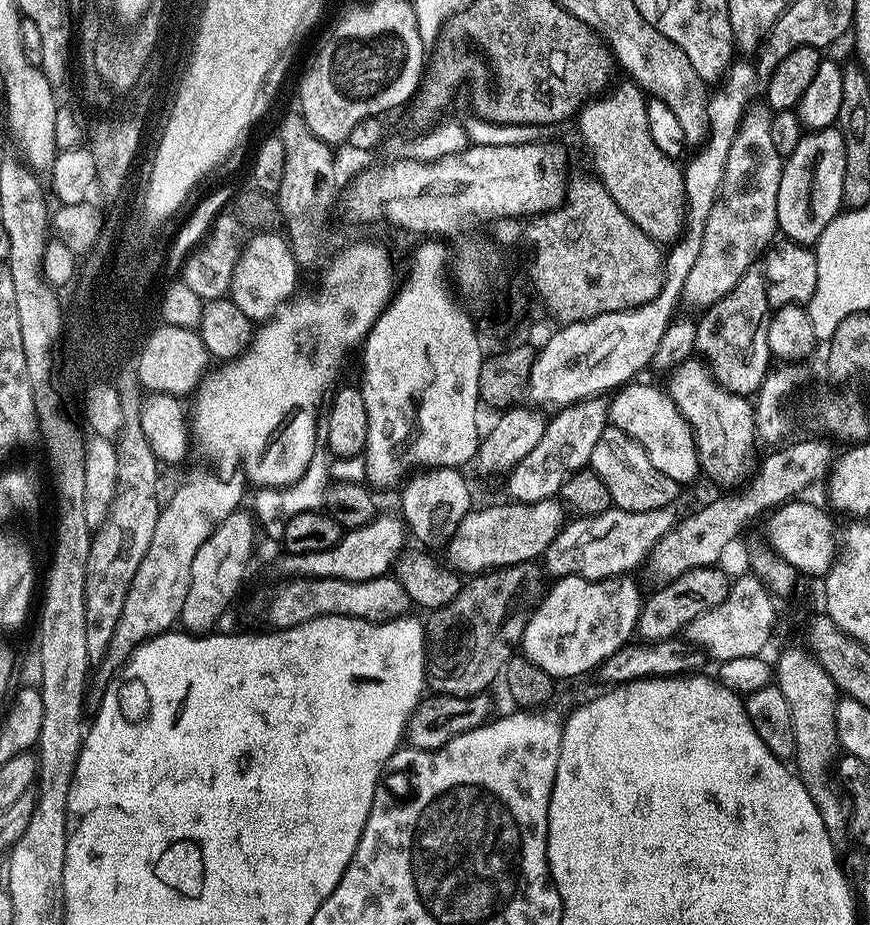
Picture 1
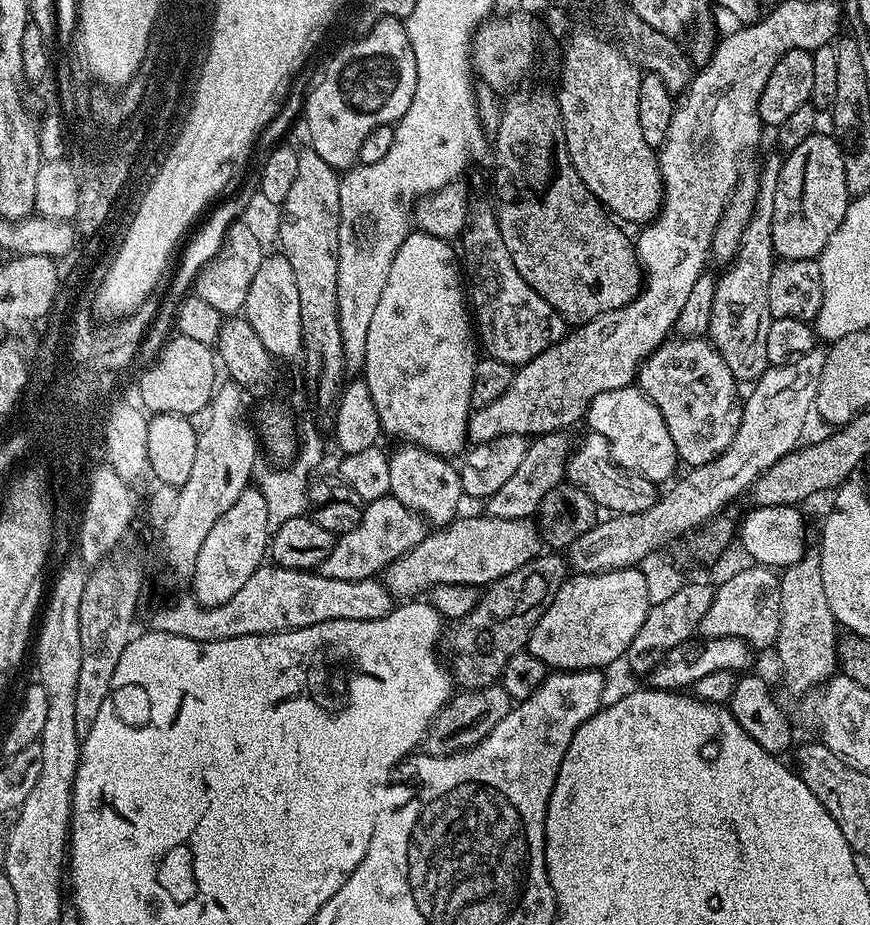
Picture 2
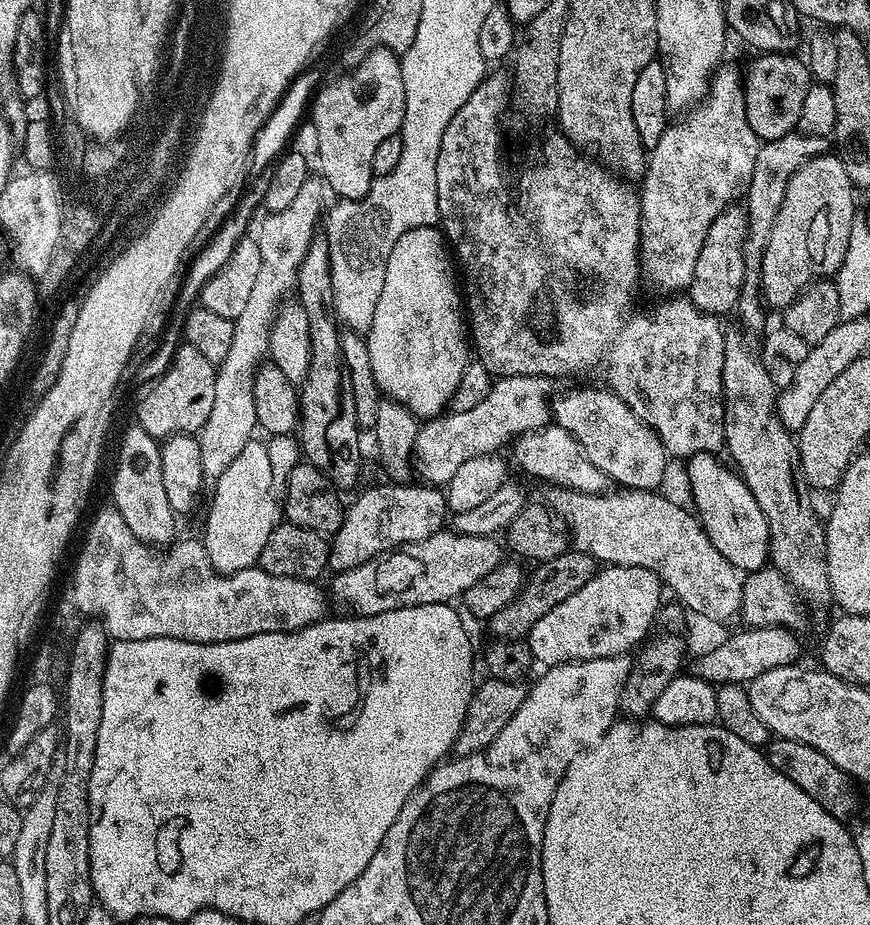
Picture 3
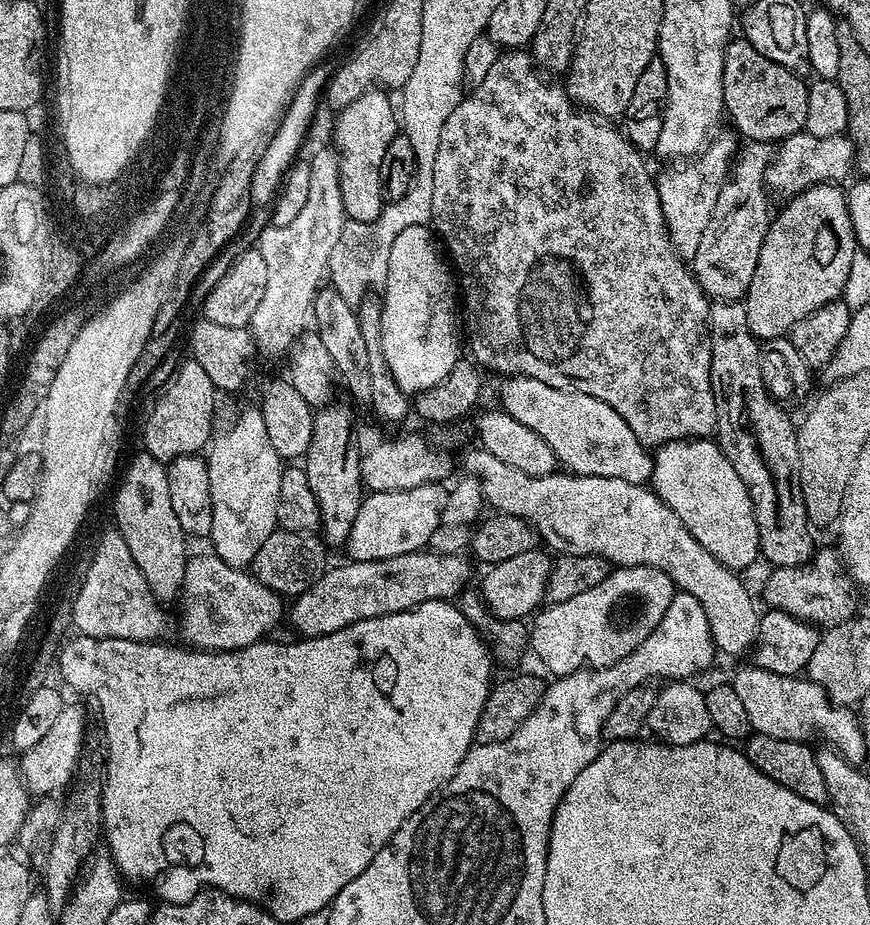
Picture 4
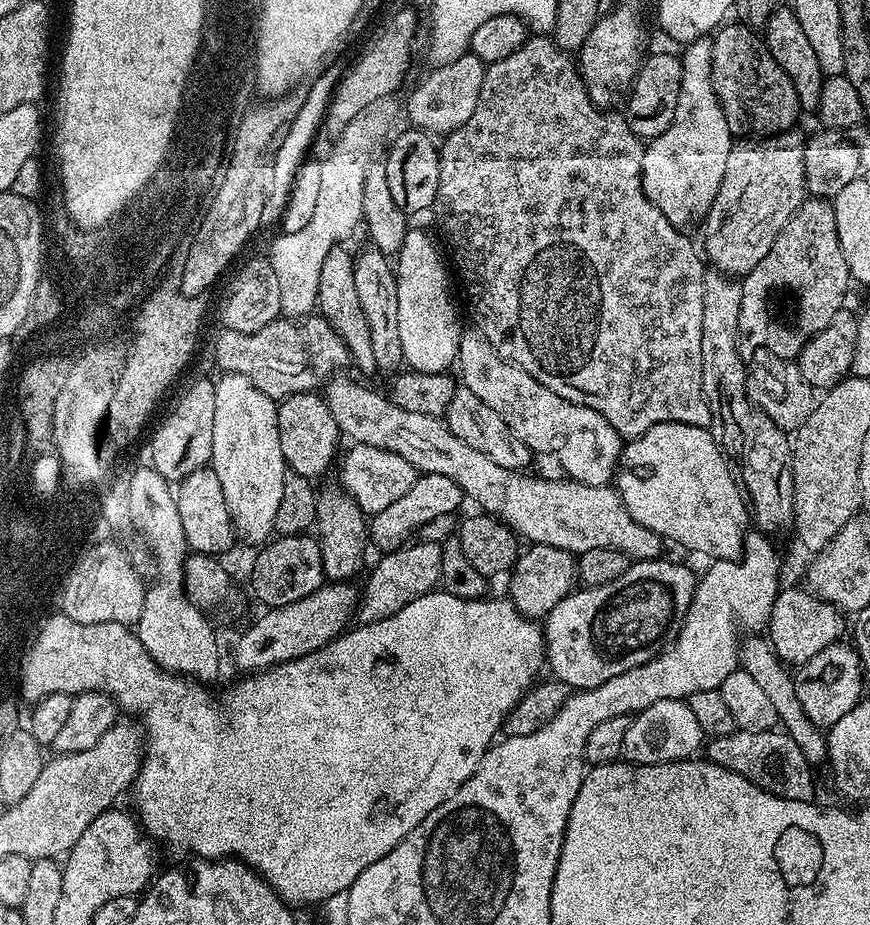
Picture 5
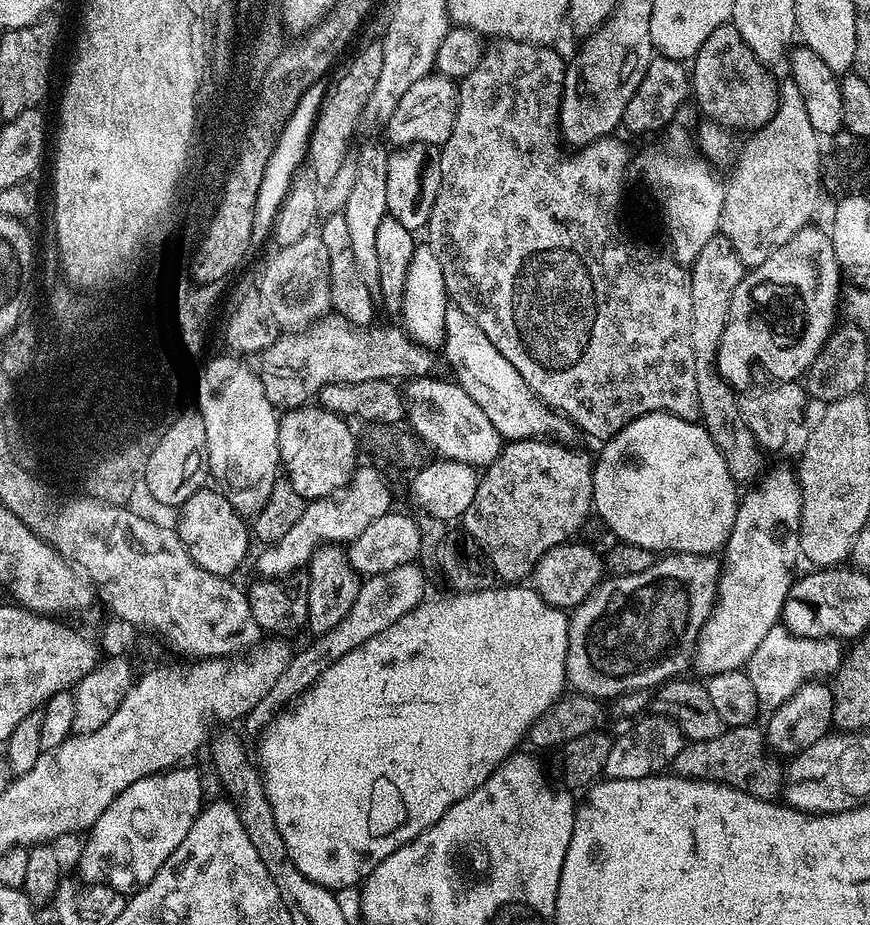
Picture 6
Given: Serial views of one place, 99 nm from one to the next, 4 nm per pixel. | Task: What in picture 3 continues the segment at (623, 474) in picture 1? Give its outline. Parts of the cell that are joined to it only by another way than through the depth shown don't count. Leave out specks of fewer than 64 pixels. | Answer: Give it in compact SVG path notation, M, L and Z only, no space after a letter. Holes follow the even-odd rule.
M555 422L549 423L538 432L527 432L525 436L516 437L510 451L513 456L511 459L514 464L516 459L516 464L522 471L529 472L540 480L549 480L556 488L570 488L574 492L586 494L609 491L608 475L598 470L598 466L594 466L594 462L586 458L580 443Z

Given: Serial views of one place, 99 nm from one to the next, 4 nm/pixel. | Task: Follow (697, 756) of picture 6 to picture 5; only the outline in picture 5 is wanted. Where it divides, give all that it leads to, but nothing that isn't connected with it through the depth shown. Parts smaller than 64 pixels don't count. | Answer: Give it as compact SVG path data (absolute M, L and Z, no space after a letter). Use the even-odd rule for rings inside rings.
M737 730L728 736L717 736L706 744L707 759L742 774L751 784L757 784L775 796L787 800L797 800L803 804L811 804L817 798L816 780L812 777L813 765L802 754L798 742L783 730L766 732L746 732Z

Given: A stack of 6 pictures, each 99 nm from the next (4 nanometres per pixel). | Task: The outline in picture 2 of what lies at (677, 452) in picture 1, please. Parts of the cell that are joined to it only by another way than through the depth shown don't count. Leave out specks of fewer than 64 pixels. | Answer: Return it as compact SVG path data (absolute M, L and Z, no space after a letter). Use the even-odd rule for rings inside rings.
M629 386L618 390L606 390L606 394L598 394L598 398L594 398L588 403L586 409L587 420L589 424L587 427L591 431L597 432L602 438L606 438L611 459L615 460L627 472L637 472L639 476L645 476L647 480L653 482L668 479L671 481L677 475L675 472L678 457L674 446L674 438L670 438L670 430L658 410L658 406L654 406L654 402L650 402L650 398L646 398L639 387Z

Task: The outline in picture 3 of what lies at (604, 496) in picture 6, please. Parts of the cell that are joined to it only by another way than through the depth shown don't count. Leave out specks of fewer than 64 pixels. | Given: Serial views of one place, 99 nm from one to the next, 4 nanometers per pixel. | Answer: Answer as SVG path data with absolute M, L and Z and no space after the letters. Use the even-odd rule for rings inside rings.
M712 454L691 457L688 464L688 484L692 487L695 515L704 525L704 532L714 542L718 554L726 558L737 570L751 574L769 563L768 523L754 502L754 494L731 467L723 468Z

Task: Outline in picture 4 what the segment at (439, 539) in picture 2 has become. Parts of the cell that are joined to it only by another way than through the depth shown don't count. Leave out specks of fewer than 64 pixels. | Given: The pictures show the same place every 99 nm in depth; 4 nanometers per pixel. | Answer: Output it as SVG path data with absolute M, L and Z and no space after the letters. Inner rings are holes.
M421 550L398 554L394 558L385 560L352 560L341 568L332 566L318 578L318 582L314 582L314 586L310 586L291 601L286 620L289 620L300 631L297 633L301 637L325 636L359 620L369 620L375 616L389 616L395 612L408 612L431 600L448 602L456 598L471 581L468 579L472 576L472 568L468 562L470 563L469 557L464 554L442 554L431 550Z

